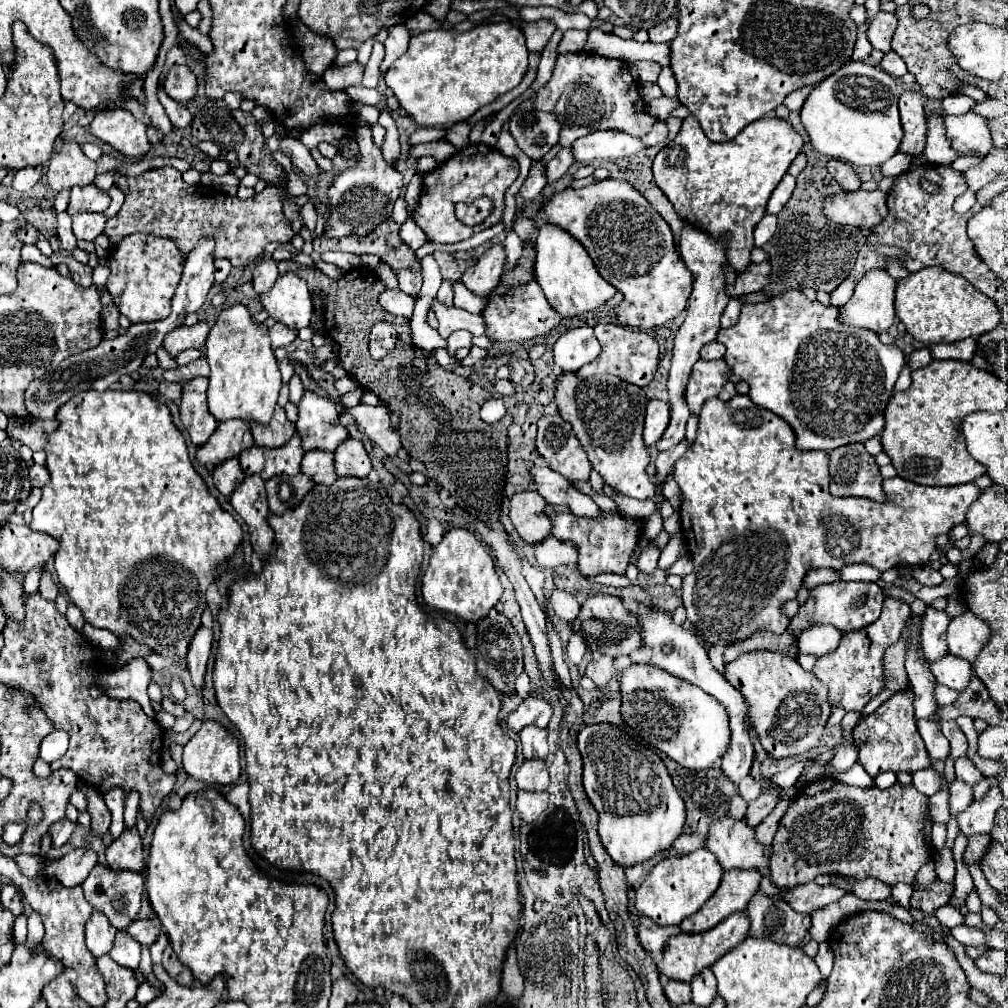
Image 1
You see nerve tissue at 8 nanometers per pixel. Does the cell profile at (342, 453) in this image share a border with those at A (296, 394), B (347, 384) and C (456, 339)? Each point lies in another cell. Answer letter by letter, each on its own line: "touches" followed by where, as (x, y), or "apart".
A: apart
B: apart
C: apart

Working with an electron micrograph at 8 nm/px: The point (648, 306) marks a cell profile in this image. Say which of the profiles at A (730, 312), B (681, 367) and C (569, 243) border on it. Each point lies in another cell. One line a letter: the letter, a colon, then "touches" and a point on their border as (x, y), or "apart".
A: apart
B: touches (692, 275)
C: touches (586, 251)

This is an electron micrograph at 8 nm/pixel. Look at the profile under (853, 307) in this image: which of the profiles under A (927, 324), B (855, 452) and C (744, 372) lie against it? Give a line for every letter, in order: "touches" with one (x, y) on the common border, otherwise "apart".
A: touches (894, 299)
B: apart
C: touches (852, 324)

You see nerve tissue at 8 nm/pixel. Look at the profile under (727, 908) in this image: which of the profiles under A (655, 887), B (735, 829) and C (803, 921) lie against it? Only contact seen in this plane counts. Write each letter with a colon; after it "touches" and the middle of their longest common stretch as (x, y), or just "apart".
A: touches (705, 901)
B: touches (748, 868)
C: touches (750, 900)

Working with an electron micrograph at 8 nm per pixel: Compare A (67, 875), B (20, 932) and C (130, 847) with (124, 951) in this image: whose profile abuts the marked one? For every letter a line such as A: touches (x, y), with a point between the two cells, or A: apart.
A: apart
B: apart
C: apart

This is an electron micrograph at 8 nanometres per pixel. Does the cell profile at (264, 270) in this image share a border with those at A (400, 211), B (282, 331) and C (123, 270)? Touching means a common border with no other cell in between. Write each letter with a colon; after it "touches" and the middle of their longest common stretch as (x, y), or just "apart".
A: apart
B: apart
C: apart

